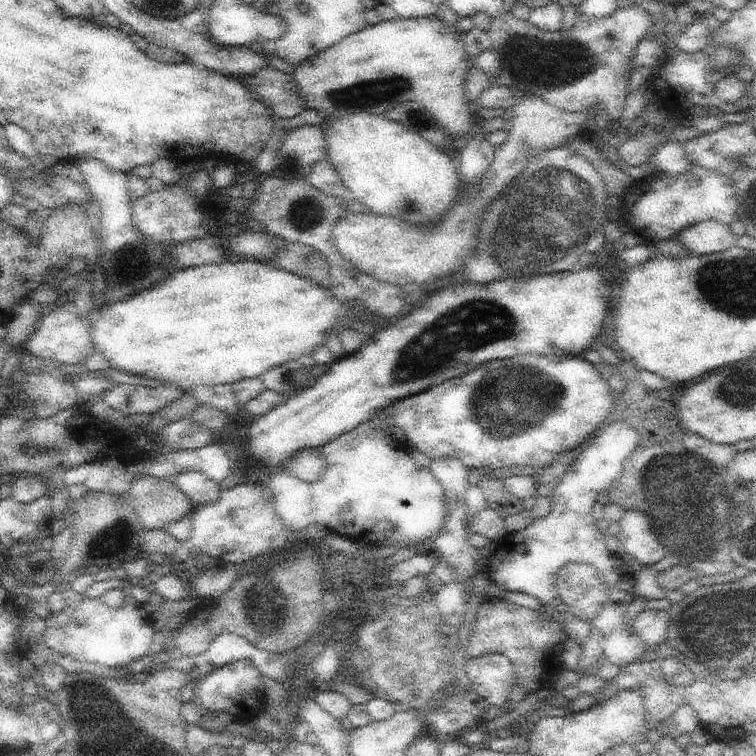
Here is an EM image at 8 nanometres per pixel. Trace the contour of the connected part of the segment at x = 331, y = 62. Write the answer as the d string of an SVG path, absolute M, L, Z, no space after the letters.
M431 16L422 19L391 20L374 18L360 32L351 34L326 50L307 58L293 68L291 77L297 88L297 94L306 108L315 110L327 117L367 112L383 115L399 104L416 101L431 111L451 138L460 138L473 133L475 110L466 96L465 76L472 61L464 46L465 34L457 27L444 26L444 22Z

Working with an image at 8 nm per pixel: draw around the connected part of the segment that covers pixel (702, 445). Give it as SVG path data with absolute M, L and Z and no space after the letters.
M688 429L683 432L683 445L692 454L725 469L728 468L738 452L736 445L713 443Z

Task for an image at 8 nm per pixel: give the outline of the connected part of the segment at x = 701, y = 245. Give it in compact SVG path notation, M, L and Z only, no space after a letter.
M714 219L700 221L678 233L672 240L680 242L689 254L702 256L732 248L737 244L738 237L731 226Z

